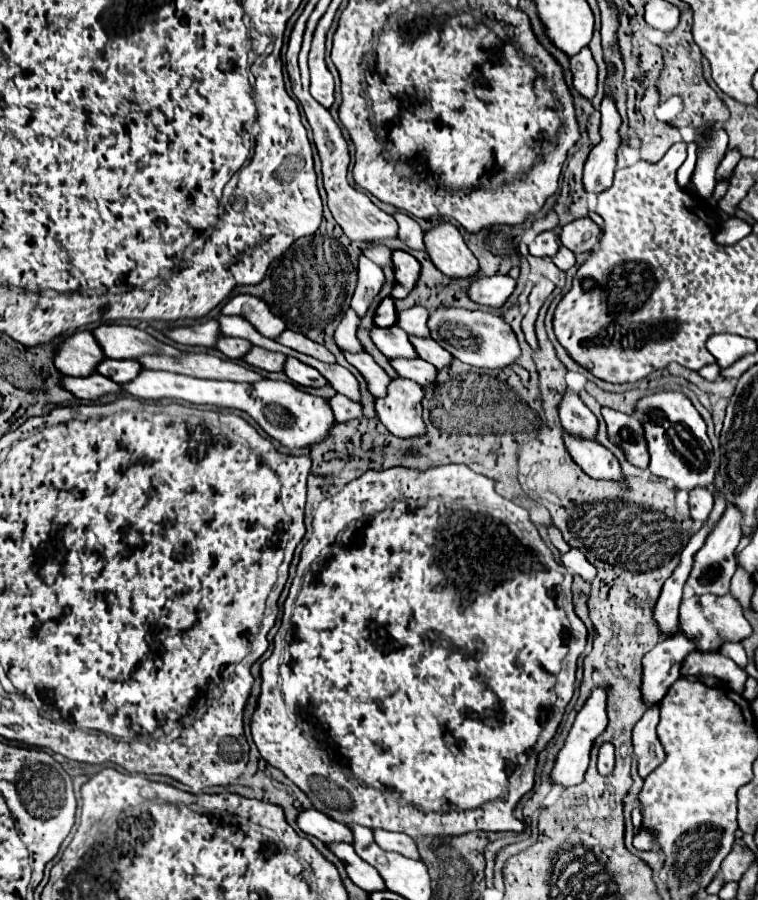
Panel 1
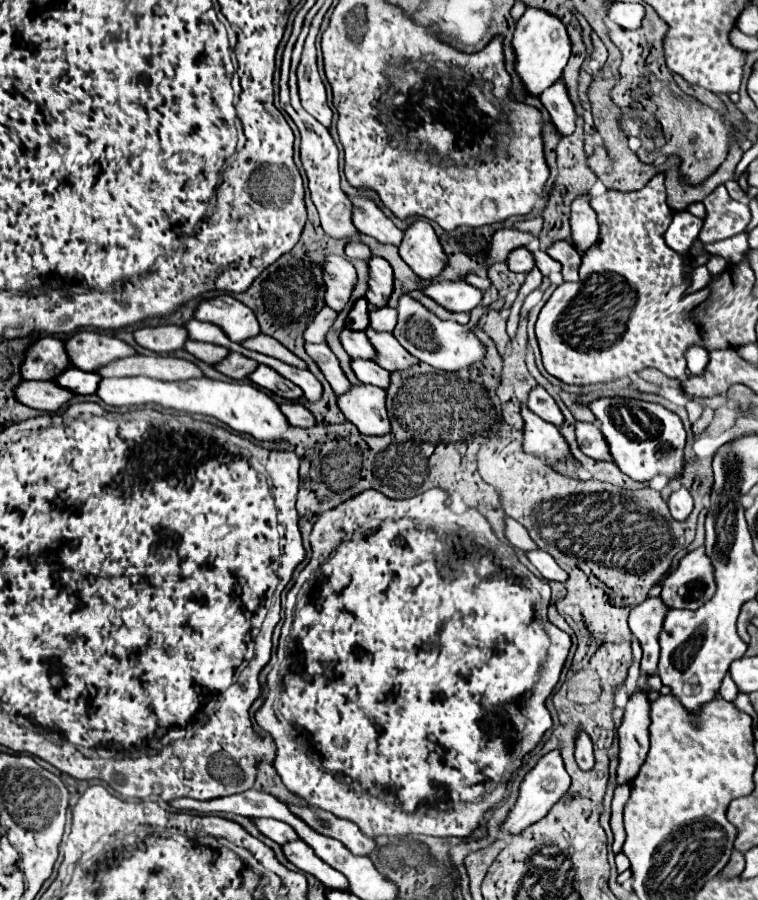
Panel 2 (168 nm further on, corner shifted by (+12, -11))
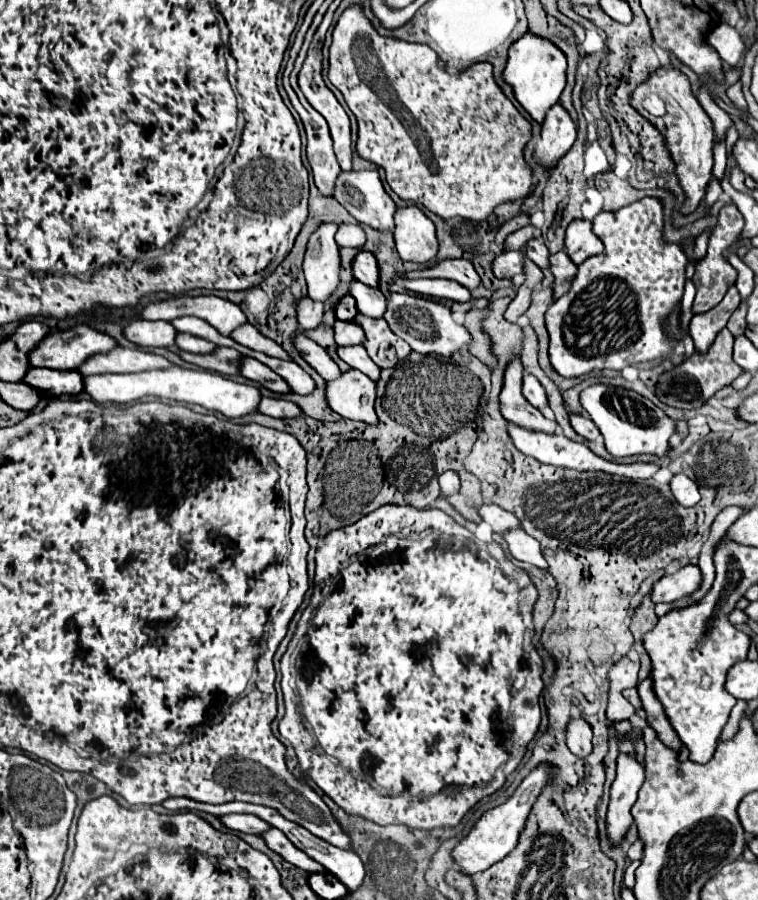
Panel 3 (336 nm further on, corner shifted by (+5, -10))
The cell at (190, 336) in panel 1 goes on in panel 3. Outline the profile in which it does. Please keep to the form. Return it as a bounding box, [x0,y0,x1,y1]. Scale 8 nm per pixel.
[123,319,175,347]

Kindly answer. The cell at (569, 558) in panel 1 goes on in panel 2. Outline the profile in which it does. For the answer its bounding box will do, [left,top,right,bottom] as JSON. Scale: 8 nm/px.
[526,548,568,582]

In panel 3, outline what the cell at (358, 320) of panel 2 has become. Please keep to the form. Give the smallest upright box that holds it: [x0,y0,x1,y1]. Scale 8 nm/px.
[335,295,359,321]

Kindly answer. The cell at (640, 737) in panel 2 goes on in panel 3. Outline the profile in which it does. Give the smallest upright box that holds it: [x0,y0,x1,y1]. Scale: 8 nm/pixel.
[607,753,645,843]

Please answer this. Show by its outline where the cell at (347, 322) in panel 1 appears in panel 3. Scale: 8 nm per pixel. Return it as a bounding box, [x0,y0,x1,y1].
[297,297,325,331]

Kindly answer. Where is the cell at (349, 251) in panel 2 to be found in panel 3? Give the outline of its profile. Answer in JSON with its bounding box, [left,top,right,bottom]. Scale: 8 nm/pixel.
[335,225,365,249]

